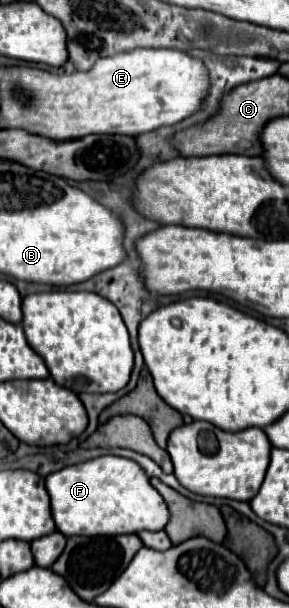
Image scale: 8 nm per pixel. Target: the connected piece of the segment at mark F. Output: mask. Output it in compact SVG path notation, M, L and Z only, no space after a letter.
M99 456L85 464L67 466L59 472L53 472L45 480L47 492L51 496L51 510L57 524L57 530L65 536L115 536L115 534L139 534L141 530L163 530L169 522L169 508L163 496L149 484L147 474L141 466L129 458L121 456Z

